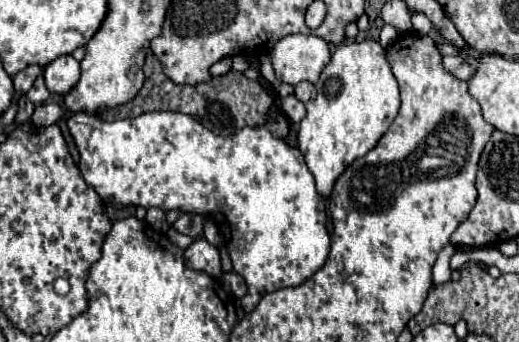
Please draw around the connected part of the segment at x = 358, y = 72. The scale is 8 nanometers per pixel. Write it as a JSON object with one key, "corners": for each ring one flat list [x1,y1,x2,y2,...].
{"corners":[[365,38,361,42,357,40,345,40,343,44,337,46,337,50,331,56,331,62,325,66,321,72,319,82,315,84,317,88,317,98,309,100,305,104,307,116,299,124,299,134,297,134,297,144,301,154,305,156,305,162,315,178,317,192,321,196,329,196,333,190,335,180,343,174,343,170,359,156,365,156,385,134,389,124,399,112,399,86,397,80,391,72,391,66,387,62,387,50,371,38]]}

